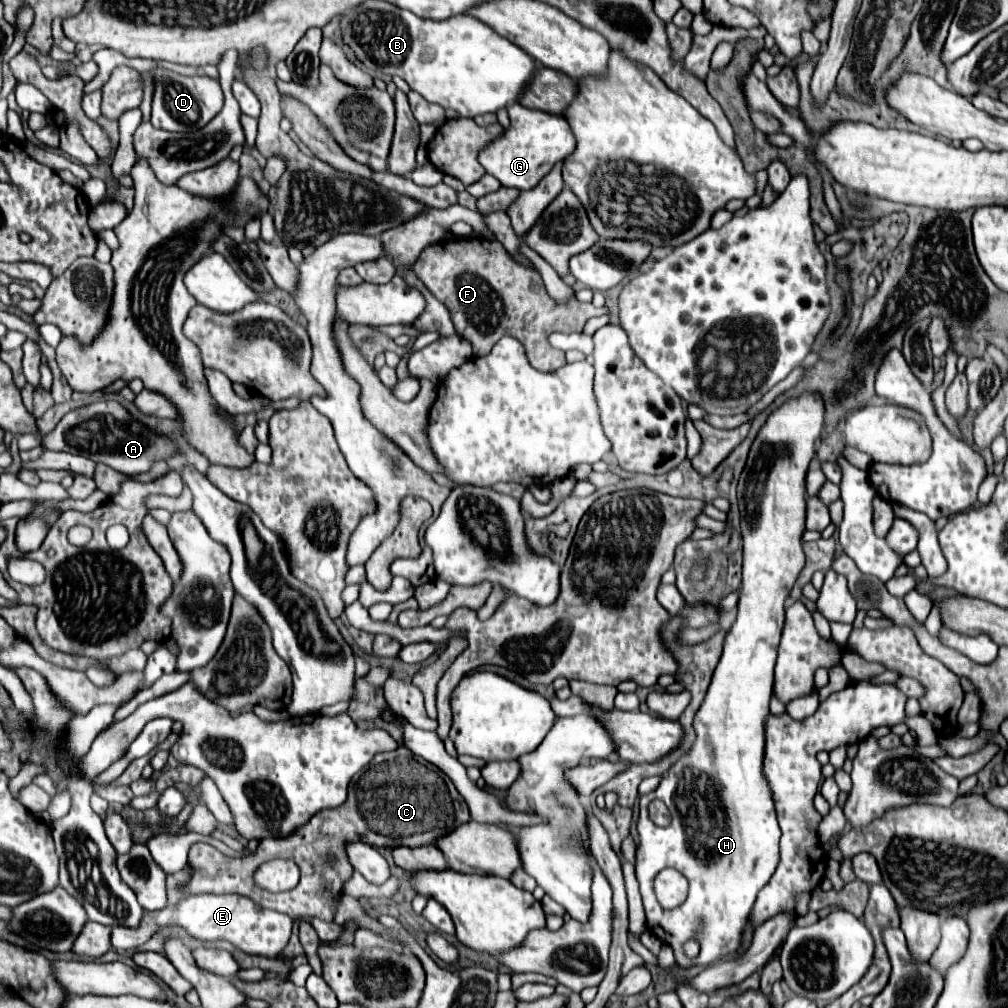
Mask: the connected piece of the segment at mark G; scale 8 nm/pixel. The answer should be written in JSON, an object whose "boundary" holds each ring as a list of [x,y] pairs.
{"boundary":[[[518,102],[510,104],[508,116],[510,128],[502,134],[502,138],[494,140],[492,144],[488,144],[486,150],[482,150],[478,162],[488,174],[496,176],[502,186],[532,190],[554,168],[554,164],[566,160],[566,156],[574,152],[576,136],[564,116],[554,116],[542,110],[530,110]]]}

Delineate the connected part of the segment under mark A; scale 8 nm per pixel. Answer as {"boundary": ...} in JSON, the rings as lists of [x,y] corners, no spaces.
{"boundary":[[[102,400],[68,412],[58,426],[42,438],[42,446],[48,450],[62,450],[86,456],[94,462],[102,462],[126,476],[136,476],[148,472],[148,468],[158,460],[168,460],[178,454],[180,448],[174,438],[158,434],[140,420],[136,420],[120,402]]]}

